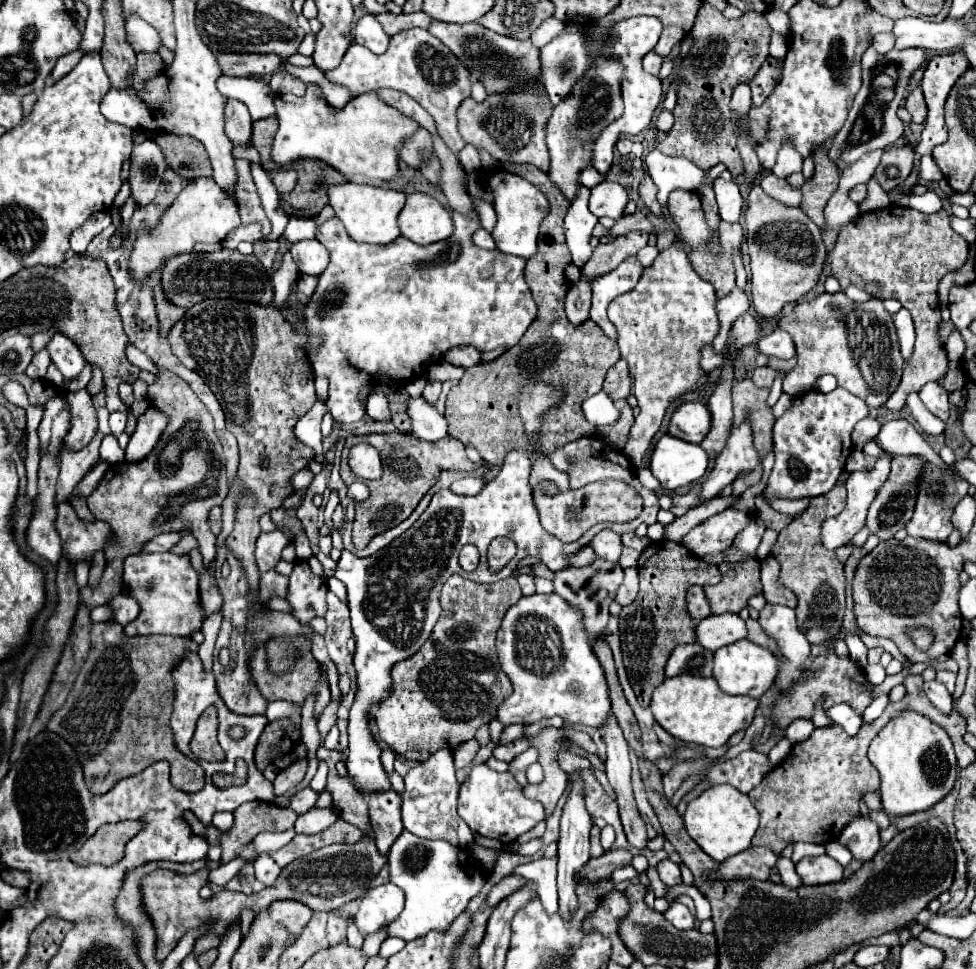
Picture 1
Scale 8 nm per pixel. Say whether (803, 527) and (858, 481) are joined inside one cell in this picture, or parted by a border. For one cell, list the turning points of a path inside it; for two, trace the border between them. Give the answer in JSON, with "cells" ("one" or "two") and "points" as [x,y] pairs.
{"cells":"two","points":[[836,551],[825,549],[821,541],[821,527],[828,518],[837,516],[846,507],[847,490],[845,482]]}

